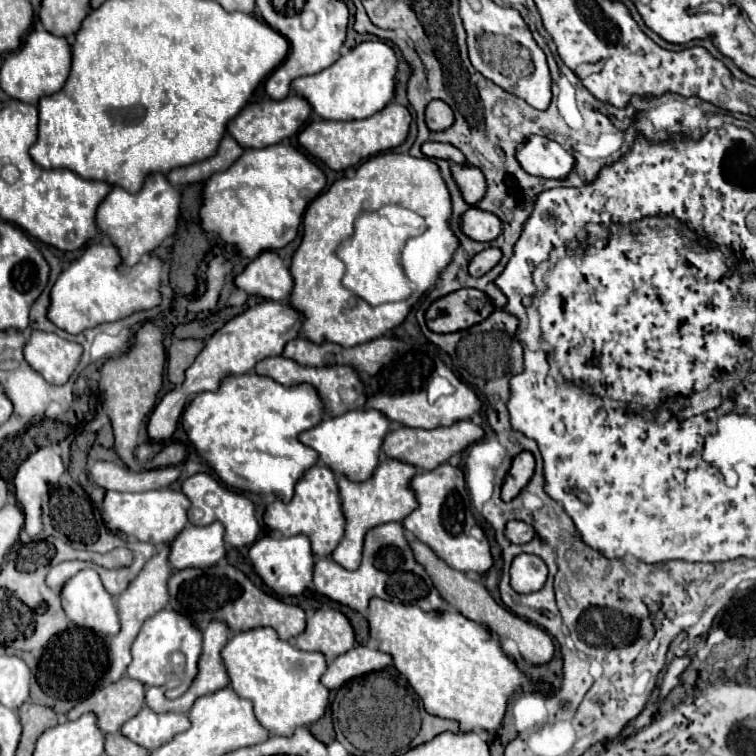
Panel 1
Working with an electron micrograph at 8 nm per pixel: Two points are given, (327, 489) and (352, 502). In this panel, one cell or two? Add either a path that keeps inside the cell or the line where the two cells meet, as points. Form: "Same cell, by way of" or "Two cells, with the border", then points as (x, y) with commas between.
Two cells, with the border (330, 557), (341, 541), (345, 531), (345, 515), (343, 514), (336, 473)

